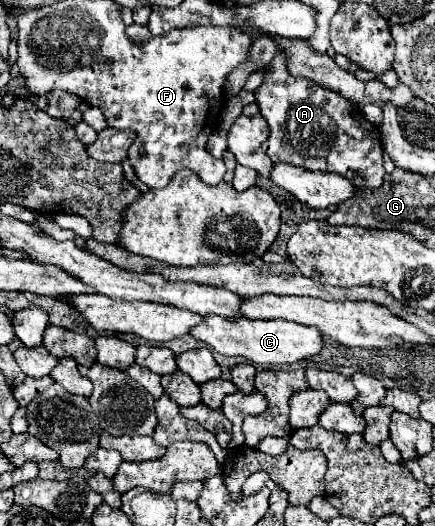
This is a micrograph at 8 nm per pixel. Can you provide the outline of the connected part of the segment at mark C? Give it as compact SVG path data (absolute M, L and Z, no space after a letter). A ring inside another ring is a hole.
M204 316L202 324L190 332L196 340L206 342L214 352L222 356L242 356L250 364L258 366L276 366L276 364L294 364L308 360L324 348L324 336L318 328L302 326L288 320L250 320L250 318L234 318L226 320L220 316Z

